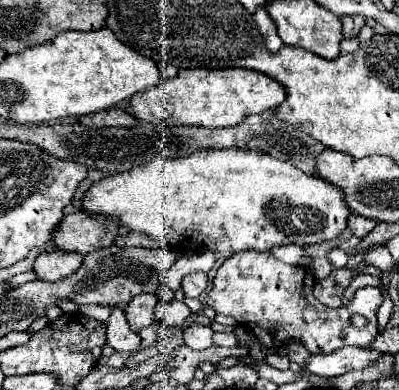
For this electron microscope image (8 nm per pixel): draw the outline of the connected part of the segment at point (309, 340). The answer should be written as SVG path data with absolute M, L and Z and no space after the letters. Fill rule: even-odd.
M241 253L225 259L213 279L213 289L207 295L207 305L221 315L231 315L239 325L249 327L265 349L281 347L285 341L295 339L311 353L329 353L347 345L369 347L377 335L377 309L383 301L379 287L363 287L355 293L351 305L343 309L321 307L313 297L313 273L307 267L287 265L271 253L257 255ZM359 313L367 319L363 329L351 325L351 317Z

